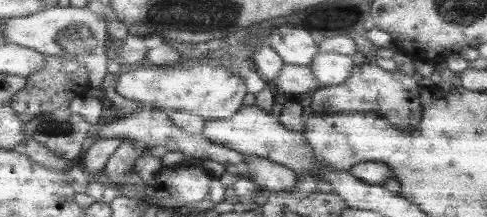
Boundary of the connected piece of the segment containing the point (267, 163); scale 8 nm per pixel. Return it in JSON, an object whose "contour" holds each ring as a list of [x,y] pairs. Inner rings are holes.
{"contour":[[[248,156],[248,170],[252,180],[266,190],[276,194],[283,194],[286,190],[293,190],[298,185],[298,174],[279,162],[262,156]]]}

